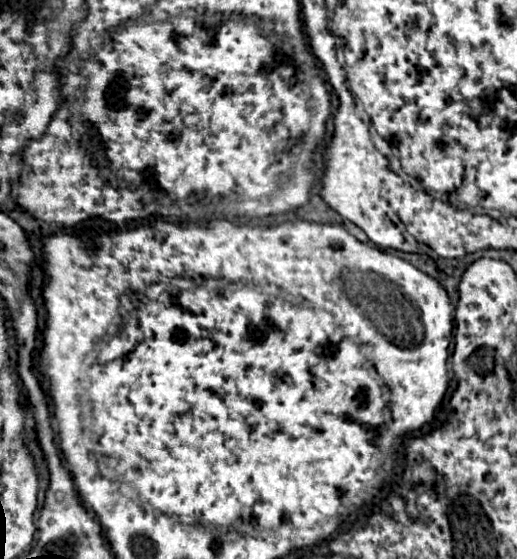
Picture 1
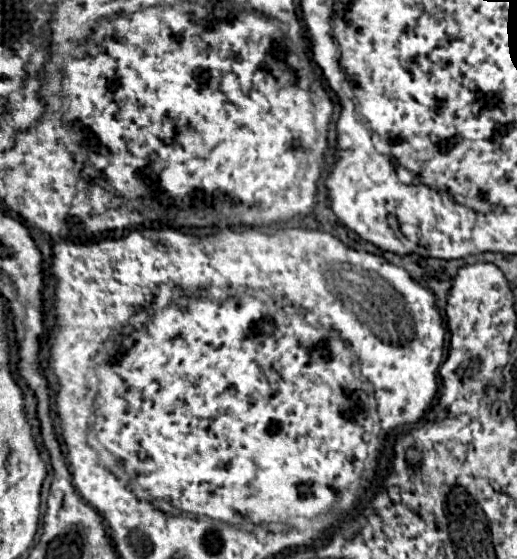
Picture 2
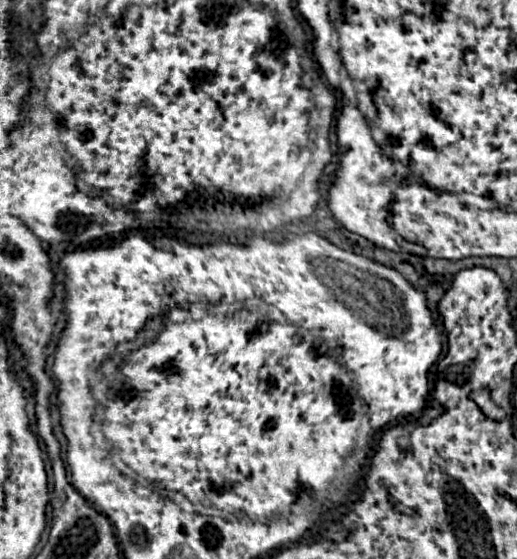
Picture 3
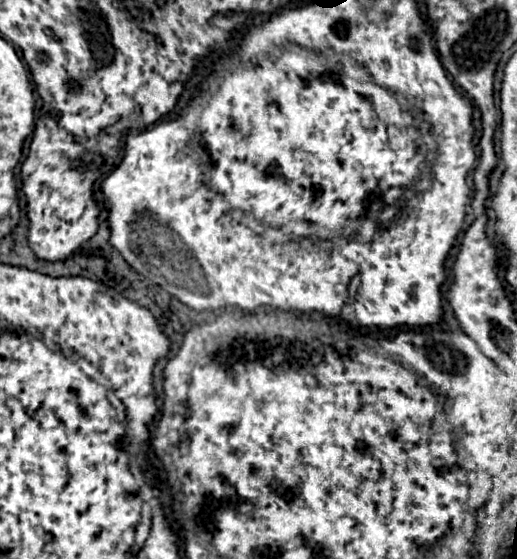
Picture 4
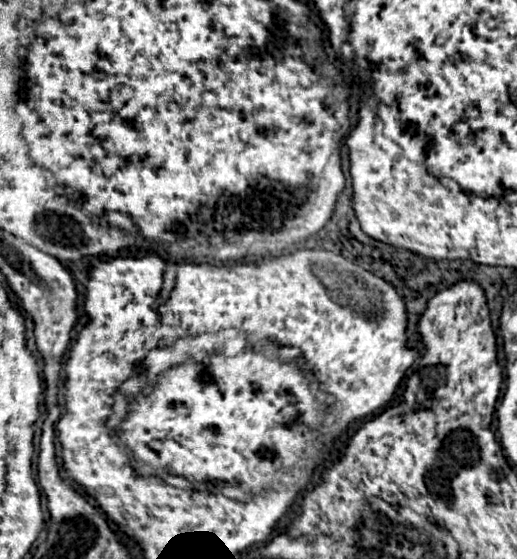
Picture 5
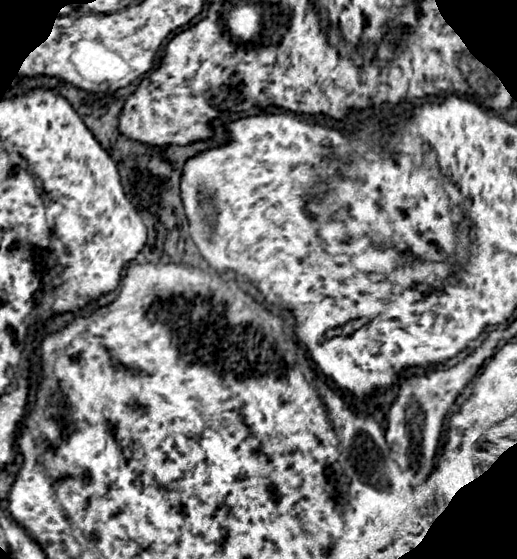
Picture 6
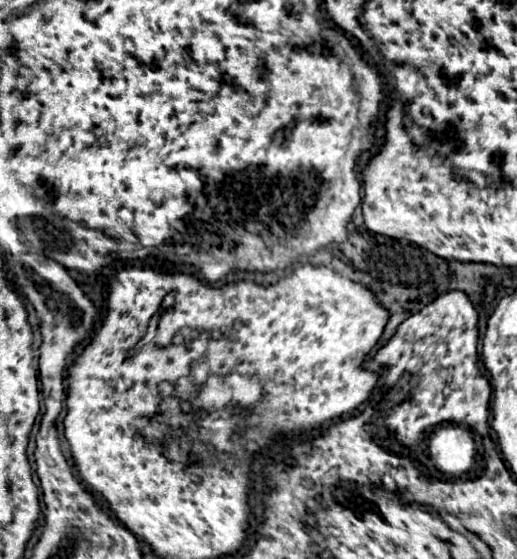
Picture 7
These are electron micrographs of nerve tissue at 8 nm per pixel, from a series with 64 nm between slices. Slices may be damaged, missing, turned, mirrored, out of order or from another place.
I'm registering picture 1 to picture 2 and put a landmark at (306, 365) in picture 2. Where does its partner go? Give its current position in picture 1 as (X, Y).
(306, 368)

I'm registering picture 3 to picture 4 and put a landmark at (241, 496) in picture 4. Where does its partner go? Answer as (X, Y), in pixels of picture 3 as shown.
(246, 61)

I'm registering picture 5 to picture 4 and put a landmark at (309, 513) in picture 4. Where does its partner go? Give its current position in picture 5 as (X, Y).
(176, 48)

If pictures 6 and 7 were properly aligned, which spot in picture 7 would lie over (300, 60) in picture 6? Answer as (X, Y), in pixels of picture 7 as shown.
(390, 462)

